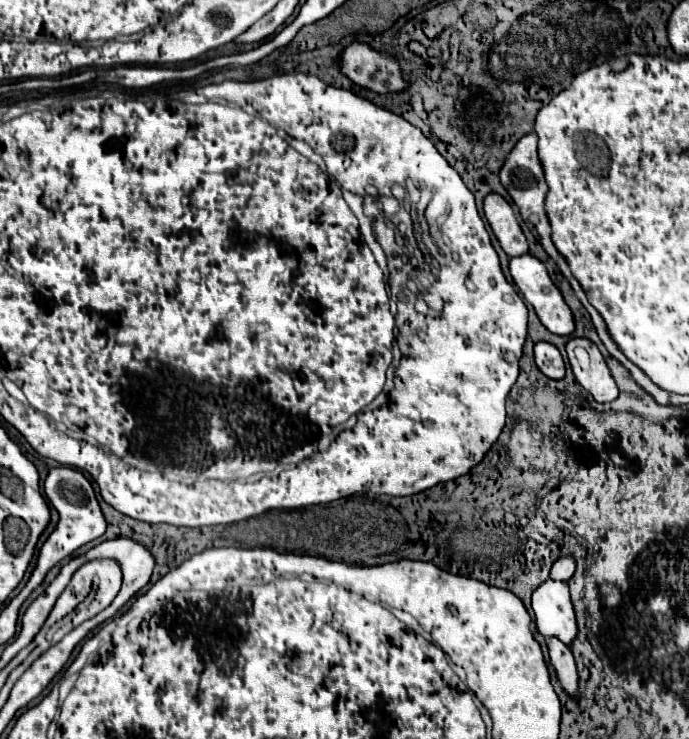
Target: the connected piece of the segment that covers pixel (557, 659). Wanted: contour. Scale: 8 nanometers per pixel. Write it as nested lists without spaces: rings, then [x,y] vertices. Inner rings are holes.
[[[549,638],[547,648],[549,648],[549,660],[553,668],[557,670],[557,678],[561,686],[565,688],[565,692],[575,696],[577,694],[577,670],[575,670],[575,658],[573,658],[571,646],[563,644],[559,638],[553,638],[553,640]]]

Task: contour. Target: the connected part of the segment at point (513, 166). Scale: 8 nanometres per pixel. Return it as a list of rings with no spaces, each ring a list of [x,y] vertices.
[[[527,134],[525,138],[521,138],[517,142],[517,146],[513,148],[513,152],[507,156],[505,164],[503,164],[503,170],[501,170],[501,184],[509,190],[509,194],[513,196],[515,204],[519,206],[519,212],[523,216],[525,222],[531,222],[535,226],[535,232],[537,232],[537,238],[541,240],[543,248],[547,250],[547,254],[557,262],[559,270],[567,276],[571,276],[571,270],[569,270],[569,264],[567,260],[561,256],[561,252],[555,248],[553,240],[551,240],[551,222],[547,218],[547,212],[545,212],[545,196],[549,192],[549,186],[547,186],[547,180],[545,180],[545,172],[543,172],[543,164],[539,160],[539,154],[537,154],[537,134]]]

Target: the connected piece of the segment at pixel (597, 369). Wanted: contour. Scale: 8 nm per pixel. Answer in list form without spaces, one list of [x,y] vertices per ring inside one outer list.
[[[571,338],[567,342],[567,356],[575,380],[597,400],[613,402],[619,396],[617,382],[599,348],[587,338]]]

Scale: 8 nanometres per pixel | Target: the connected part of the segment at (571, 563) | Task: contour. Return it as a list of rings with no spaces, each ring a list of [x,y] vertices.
[[[571,554],[567,556],[559,556],[551,568],[551,578],[557,580],[569,580],[575,572],[575,558]]]

